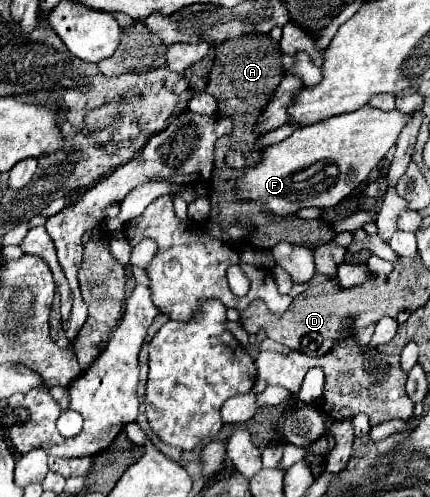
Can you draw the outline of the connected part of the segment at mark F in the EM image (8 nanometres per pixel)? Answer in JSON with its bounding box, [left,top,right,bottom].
[237,106,411,216]

